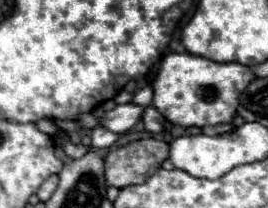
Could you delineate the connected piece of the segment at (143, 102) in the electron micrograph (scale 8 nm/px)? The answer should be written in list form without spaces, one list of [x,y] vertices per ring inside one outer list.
[[[144,86],[134,94],[132,102],[142,107],[150,105],[153,98],[153,90],[151,86]]]

